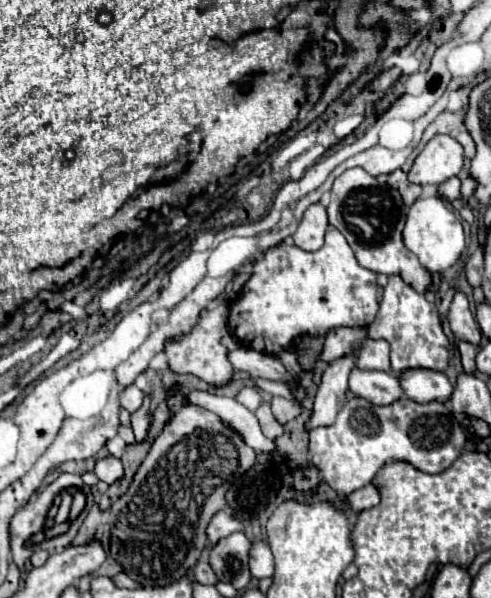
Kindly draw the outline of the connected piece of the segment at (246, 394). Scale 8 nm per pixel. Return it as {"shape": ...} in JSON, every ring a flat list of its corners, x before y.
{"shape":[[246,386,246,388,240,390,240,394,236,396,236,400,238,400,240,404,244,404,250,412,254,412,254,410,260,406,262,396,258,394,258,388,254,388,254,386]]}

